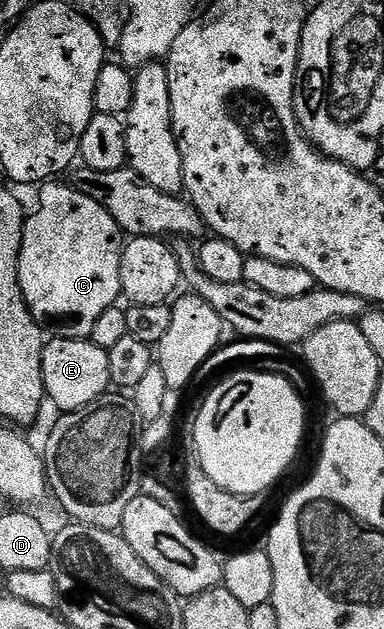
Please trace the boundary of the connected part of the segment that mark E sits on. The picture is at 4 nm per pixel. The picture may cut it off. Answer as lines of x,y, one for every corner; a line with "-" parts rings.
50,337
41,357
45,393
50,403
58,406
58,411
68,412
89,406
102,397
105,389
110,389
109,351
99,348
92,340
84,338

